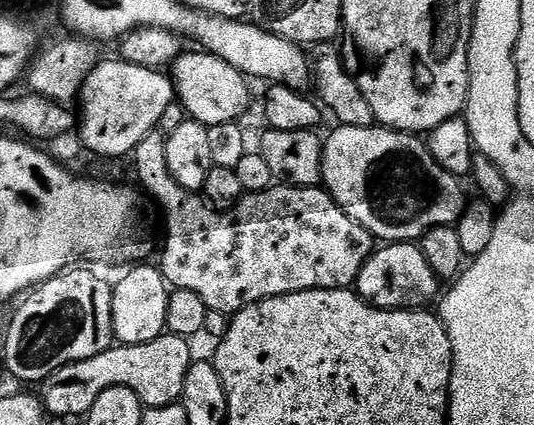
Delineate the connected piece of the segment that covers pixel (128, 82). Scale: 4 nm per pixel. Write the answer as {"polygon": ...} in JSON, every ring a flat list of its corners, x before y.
{"polygon":[[116,58,116,60,100,59,95,69,85,78,83,91,80,92,77,101,77,132,82,139,82,147,87,152,96,152,99,156,130,157,137,145,150,132,158,129,165,106,176,103,176,100,175,83,172,82,170,75,154,68,131,64,122,58]]}

